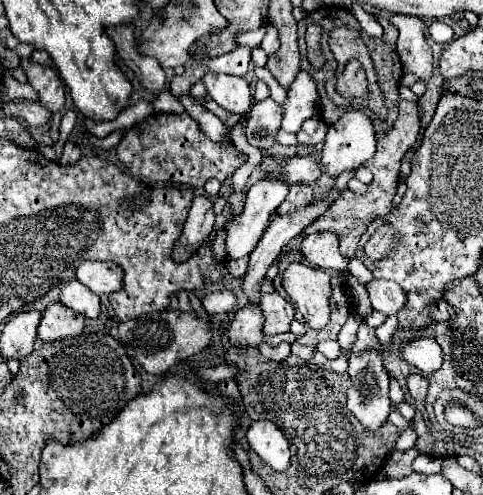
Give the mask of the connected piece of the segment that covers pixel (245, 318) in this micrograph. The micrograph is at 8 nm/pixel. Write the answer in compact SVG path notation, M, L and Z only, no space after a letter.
M243 307L237 311L235 319L229 325L227 331L229 343L237 345L237 347L259 347L261 343L267 343L271 347L277 347L281 341L295 341L297 337L289 331L283 335L275 335L275 337L267 337L261 329L261 309L257 307Z

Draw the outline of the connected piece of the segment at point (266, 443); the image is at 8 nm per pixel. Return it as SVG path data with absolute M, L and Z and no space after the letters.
M255 421L247 429L249 447L273 469L283 471L289 465L289 443L281 429L271 421Z

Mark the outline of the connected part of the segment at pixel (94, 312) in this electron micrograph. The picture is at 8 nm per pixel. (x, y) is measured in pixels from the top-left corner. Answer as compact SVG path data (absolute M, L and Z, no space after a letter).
M71 279L69 283L65 283L65 287L59 293L59 301L65 307L69 307L73 311L79 311L81 315L91 317L91 319L97 319L99 313L101 313L99 295L91 293L91 289L81 285L77 279Z

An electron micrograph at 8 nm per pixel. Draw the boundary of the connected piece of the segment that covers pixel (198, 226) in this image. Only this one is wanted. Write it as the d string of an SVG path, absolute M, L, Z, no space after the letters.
M195 195L193 205L189 209L189 217L183 227L183 235L175 247L175 259L185 261L185 257L191 255L191 251L199 247L205 237L209 237L209 233L213 231L213 223L213 199L209 199L207 195Z

